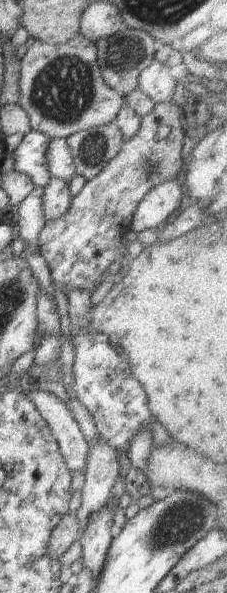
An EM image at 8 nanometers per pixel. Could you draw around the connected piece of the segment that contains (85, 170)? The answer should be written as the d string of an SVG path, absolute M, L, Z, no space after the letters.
M115 122L79 131L66 138L74 158L76 174L86 180L95 178L115 158L124 136Z

